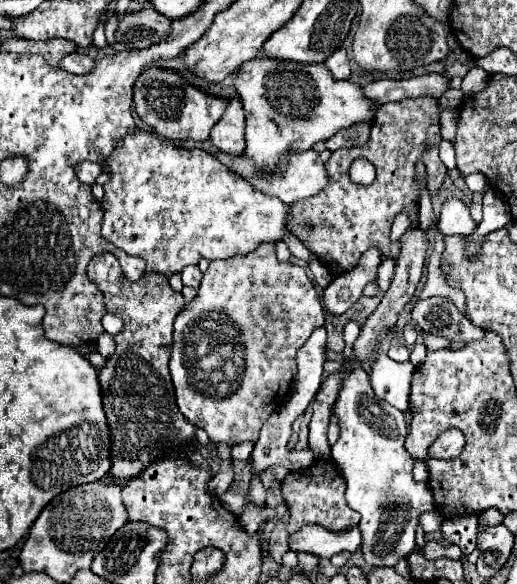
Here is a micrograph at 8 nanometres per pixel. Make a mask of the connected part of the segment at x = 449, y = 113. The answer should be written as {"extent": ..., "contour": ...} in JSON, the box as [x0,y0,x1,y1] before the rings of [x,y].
{"extent":[439,109,457,142],"contour":[[[444,109],[444,111],[440,113],[439,122],[442,139],[452,142],[452,139],[456,137],[457,131],[456,113],[454,113],[452,109]]]}

